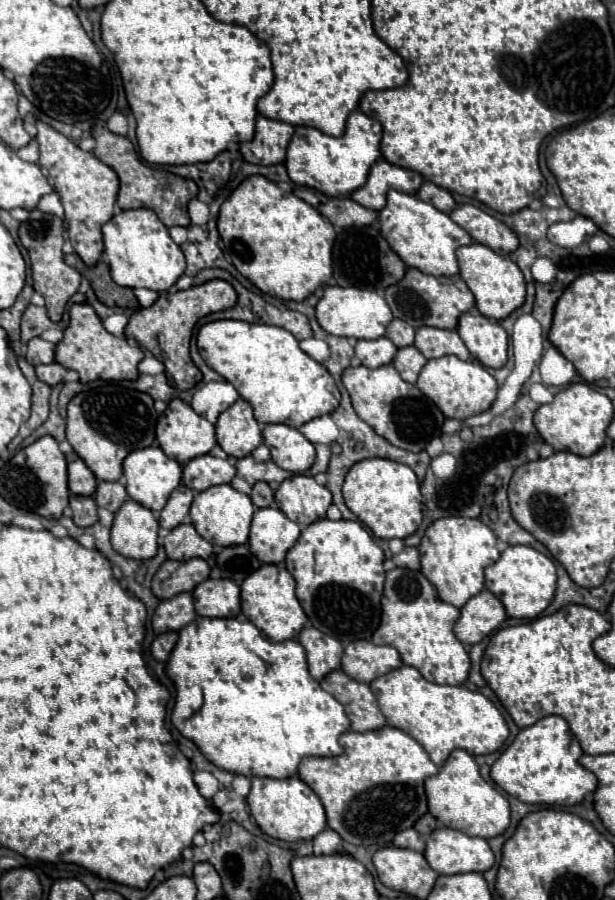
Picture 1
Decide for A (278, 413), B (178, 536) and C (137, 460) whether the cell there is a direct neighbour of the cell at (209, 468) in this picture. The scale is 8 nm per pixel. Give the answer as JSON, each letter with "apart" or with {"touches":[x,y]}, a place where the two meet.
{"A":"apart","B":"apart","C":{"touches":[181,474]}}

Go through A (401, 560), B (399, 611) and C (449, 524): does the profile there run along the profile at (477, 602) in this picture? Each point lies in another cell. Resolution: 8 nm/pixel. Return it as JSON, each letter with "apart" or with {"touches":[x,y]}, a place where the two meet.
{"A":"apart","B":{"touches":[455,634]},"C":{"touches":[472,596]}}

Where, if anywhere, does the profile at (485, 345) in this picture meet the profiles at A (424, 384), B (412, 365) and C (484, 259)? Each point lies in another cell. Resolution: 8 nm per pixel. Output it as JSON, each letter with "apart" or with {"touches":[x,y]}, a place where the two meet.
{"A":{"touches":[480,362]},"B":"apart","C":{"touches":[487,316]}}

